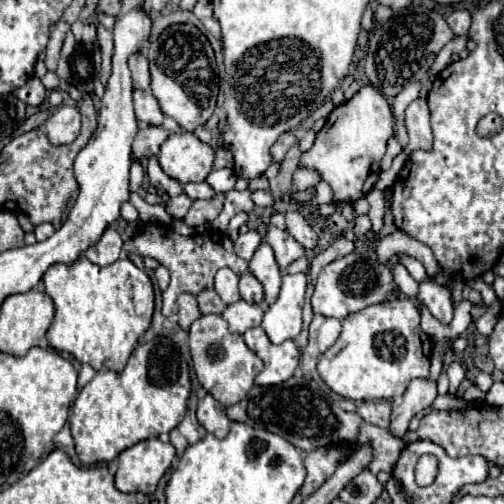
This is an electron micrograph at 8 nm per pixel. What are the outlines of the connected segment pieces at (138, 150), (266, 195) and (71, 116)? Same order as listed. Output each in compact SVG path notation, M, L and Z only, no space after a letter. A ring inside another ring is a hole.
M141 124L133 140L133 156L143 160L153 154L159 154L159 146L167 140L167 136L169 136L169 130L165 130L163 126Z
M257 190L257 192L253 192L251 198L257 206L273 206L277 202L277 198L271 190Z
M59 106L45 122L45 132L51 144L71 144L81 130L81 114L73 106Z

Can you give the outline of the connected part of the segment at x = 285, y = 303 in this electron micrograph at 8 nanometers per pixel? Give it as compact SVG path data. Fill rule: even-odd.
M291 274L283 276L281 294L275 304L271 304L265 312L261 322L265 334L273 344L281 344L289 338L297 338L303 326L301 312L305 302L307 290L307 276L305 274Z

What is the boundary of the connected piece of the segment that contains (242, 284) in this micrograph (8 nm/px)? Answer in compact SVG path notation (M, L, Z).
M249 270L245 274L241 274L241 278L239 278L239 294L247 302L263 304L263 286Z

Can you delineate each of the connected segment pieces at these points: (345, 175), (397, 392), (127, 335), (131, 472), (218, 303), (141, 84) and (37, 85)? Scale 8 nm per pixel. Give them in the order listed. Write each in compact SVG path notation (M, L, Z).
M363 86L351 100L337 106L309 152L303 152L299 166L321 172L333 188L335 200L363 198L379 178L379 160L385 154L387 140L393 136L393 112L389 102L373 86Z
M395 298L395 300L391 300L391 302L367 306L367 308L361 310L361 312L349 314L349 316L343 320L343 332L341 332L339 340L321 356L321 360L319 360L319 364L317 364L317 372L319 372L319 376L325 380L325 384L327 384L333 392L341 394L343 398L349 398L349 400L391 400L393 396L401 396L401 394L405 392L405 388L409 386L411 380L415 380L415 378L427 378L427 376L429 376L429 356L431 356L431 338L429 338L427 334L423 334L421 328L419 328L419 308L417 308L417 304L415 304L413 300L409 300L409 298Z
M79 256L71 264L53 264L45 272L43 282L45 282L45 294L51 296L51 300L55 302L55 320L47 332L49 344L59 352L69 352L81 364L91 364L95 370L121 372L131 352L135 350L139 338L151 324L155 298L149 276L143 270L139 270L129 258L117 260L109 266L97 266L85 256Z
M159 438L141 440L119 454L115 486L121 492L153 494L161 476L171 468L175 448Z
M215 290L199 292L197 294L197 302L199 302L199 310L203 314L221 314L223 308L227 308Z
M137 52L128 60L128 66L131 70L133 85L135 88L149 88L151 78L149 78L149 64L147 58L143 56L143 52Z
M33 76L25 86L17 88L13 94L15 94L15 96L19 96L19 100L23 100L25 104L41 106L41 102L45 100L47 90L45 90L43 82L41 82L37 76Z

